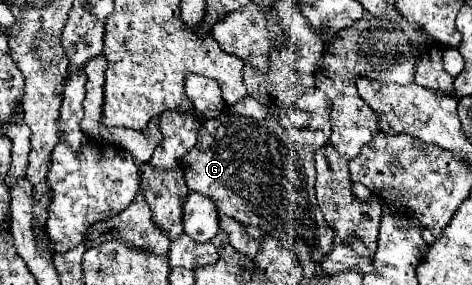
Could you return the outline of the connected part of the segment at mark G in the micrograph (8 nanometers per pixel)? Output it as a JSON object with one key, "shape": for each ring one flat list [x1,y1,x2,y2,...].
{"shape":[[311,93,303,97,301,107,307,113,313,113,309,129,303,131,281,129,281,125,277,125,277,121,269,121,269,117,257,121,223,113,215,119,207,119,201,123,197,143,193,149,189,149,189,153,185,153,185,157,181,157,179,167,185,173,189,191,209,197,217,205,219,213,233,217,241,225,259,227,263,233,277,237,283,245,293,247,293,253,301,263,319,263,335,243,335,233,329,229,329,225,325,225,323,213,315,201,315,151,321,149,321,145,325,145,331,137,331,101,325,97,325,93]]}

